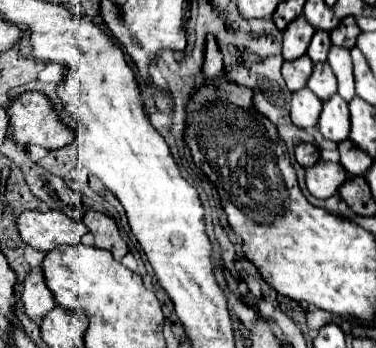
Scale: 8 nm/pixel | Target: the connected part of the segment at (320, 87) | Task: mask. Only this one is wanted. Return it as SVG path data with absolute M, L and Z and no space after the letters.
M317 63L317 65L313 67L313 73L311 73L311 79L309 79L307 87L309 87L321 101L331 99L331 97L337 93L337 79L335 79L331 67L329 67L327 63Z

